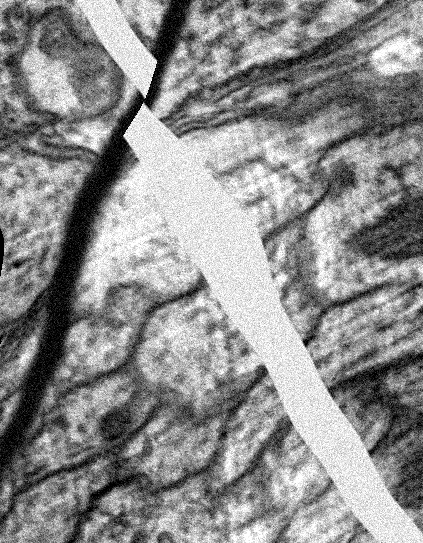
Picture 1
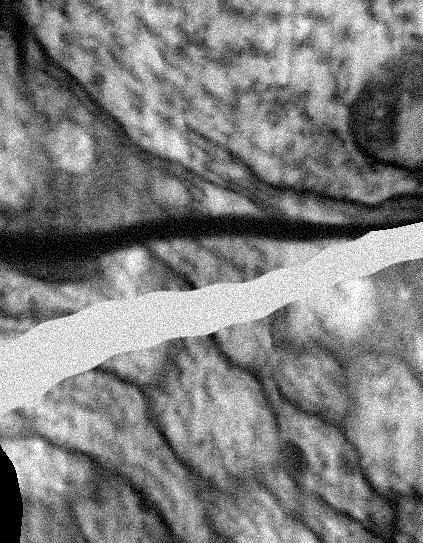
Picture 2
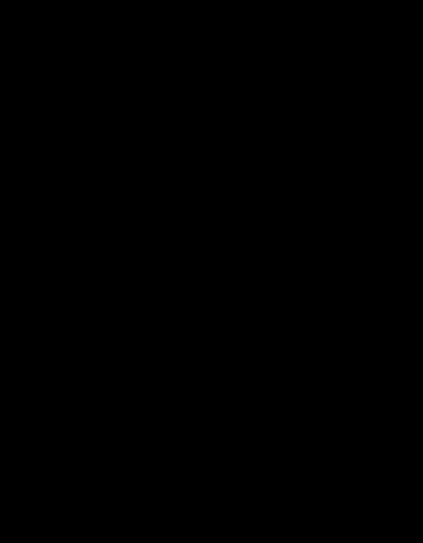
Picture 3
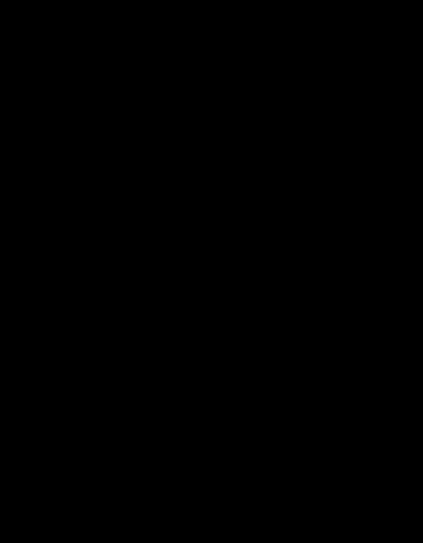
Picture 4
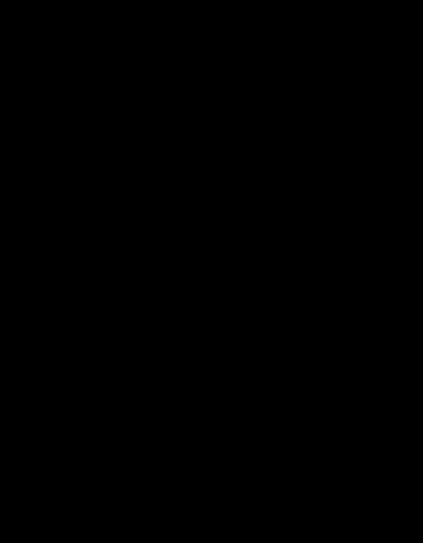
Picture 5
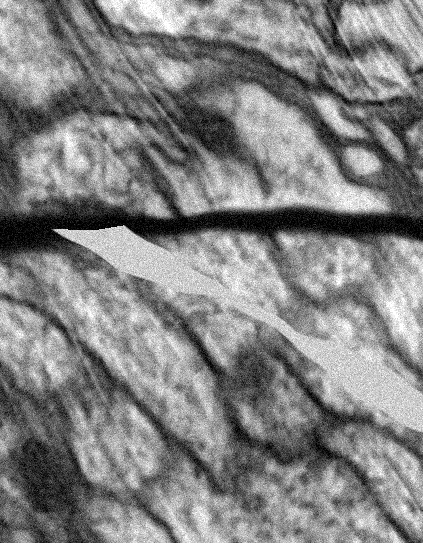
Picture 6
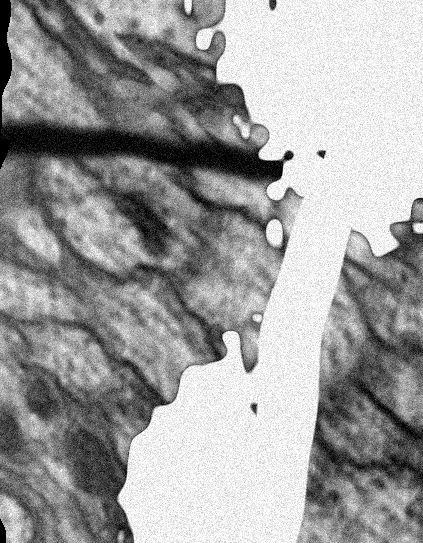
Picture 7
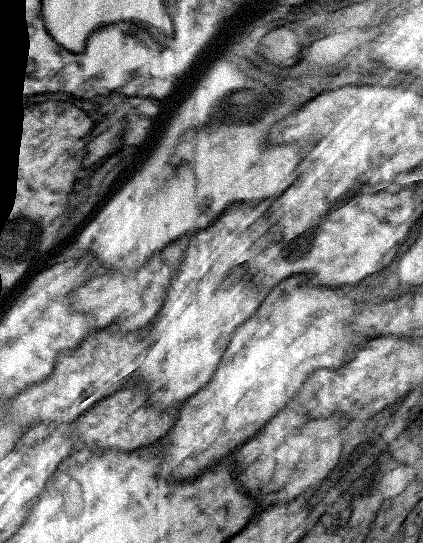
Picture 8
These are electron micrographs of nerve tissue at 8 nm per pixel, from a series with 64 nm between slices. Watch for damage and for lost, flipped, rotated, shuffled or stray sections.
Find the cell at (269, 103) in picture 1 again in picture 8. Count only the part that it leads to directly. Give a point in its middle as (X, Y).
(279, 49)

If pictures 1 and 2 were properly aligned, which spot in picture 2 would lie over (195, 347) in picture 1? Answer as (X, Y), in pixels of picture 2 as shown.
(218, 411)

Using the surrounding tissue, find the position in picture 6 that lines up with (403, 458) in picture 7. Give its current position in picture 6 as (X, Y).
(330, 448)

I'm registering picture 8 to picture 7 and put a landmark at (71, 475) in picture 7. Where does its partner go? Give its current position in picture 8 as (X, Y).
(389, 479)

